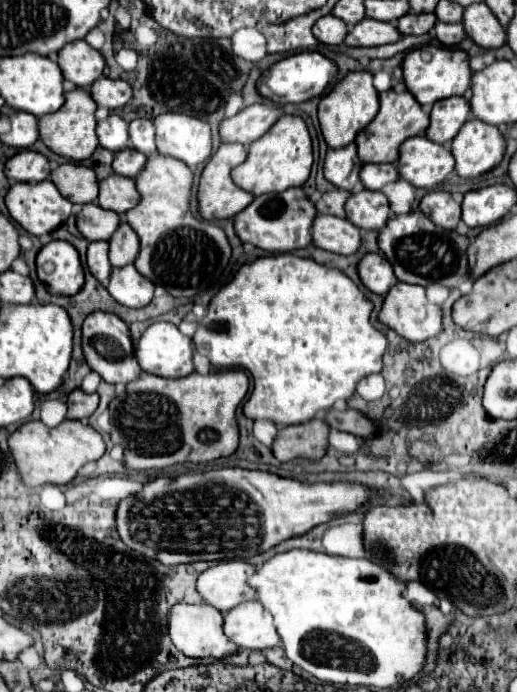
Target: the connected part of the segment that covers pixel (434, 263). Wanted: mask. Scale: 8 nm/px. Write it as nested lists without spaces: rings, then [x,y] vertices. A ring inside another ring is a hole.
[[[420,210],[392,216],[378,234],[378,246],[392,264],[394,274],[400,282],[420,286],[442,284],[446,288],[460,288],[462,294],[468,294],[474,282],[474,278],[468,274],[466,262],[468,242],[470,240],[456,230],[444,230],[432,224]]]

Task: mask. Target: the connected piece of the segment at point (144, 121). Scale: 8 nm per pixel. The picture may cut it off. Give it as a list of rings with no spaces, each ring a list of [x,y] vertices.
[[[138,118],[132,120],[128,126],[128,134],[130,134],[130,144],[132,148],[136,148],[138,152],[152,156],[156,154],[156,132],[154,132],[154,124],[148,118]]]

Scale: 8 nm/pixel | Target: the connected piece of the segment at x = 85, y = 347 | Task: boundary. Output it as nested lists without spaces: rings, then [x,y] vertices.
[[[92,312],[82,324],[82,352],[84,360],[92,370],[96,370],[102,380],[110,384],[128,384],[136,380],[136,374],[140,374],[140,366],[134,358],[134,346],[130,340],[128,324],[124,324],[118,316],[112,312]]]

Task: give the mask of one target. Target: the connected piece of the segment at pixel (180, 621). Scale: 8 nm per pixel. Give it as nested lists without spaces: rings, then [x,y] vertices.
[[[176,604],[176,606],[172,606],[172,610],[168,614],[168,628],[170,628],[172,642],[176,644],[176,648],[180,652],[184,652],[186,656],[192,656],[192,658],[210,656],[210,658],[220,660],[220,658],[232,656],[238,650],[238,646],[224,634],[222,624],[224,624],[222,612],[208,604]]]

